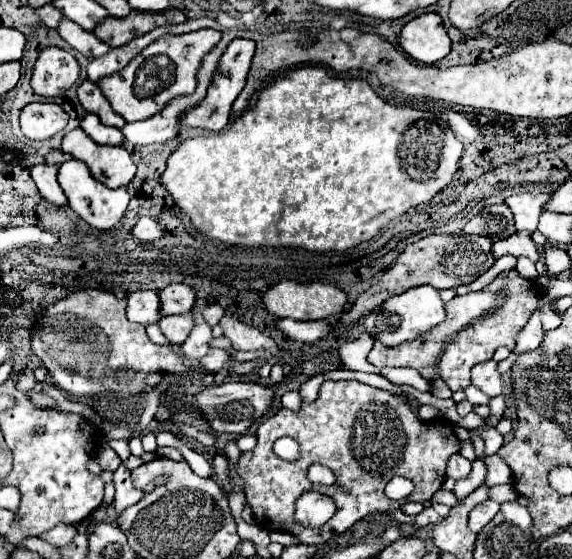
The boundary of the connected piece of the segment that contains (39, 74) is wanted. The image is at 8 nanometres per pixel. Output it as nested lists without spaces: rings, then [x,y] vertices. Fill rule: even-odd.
[[[45,48],[41,50],[35,68],[31,86],[35,94],[53,98],[63,96],[79,78],[79,62],[75,56],[61,48]]]

